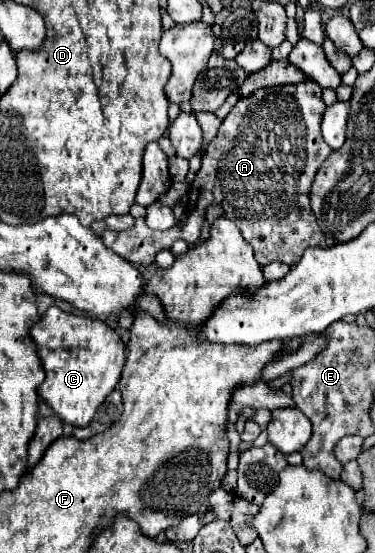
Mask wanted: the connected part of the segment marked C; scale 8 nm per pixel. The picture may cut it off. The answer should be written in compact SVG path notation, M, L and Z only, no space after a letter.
M56 305L48 307L48 311L32 327L30 333L32 333L32 339L38 347L38 355L42 359L42 365L46 369L46 379L38 389L40 397L44 397L48 401L50 409L56 415L60 415L66 423L70 423L74 427L90 425L96 409L102 405L102 401L114 391L116 383L120 381L120 373L122 373L124 361L126 361L126 347L124 347L120 335L100 319L66 313Z

